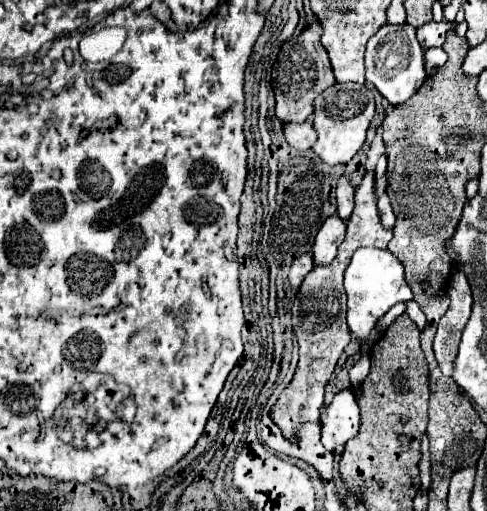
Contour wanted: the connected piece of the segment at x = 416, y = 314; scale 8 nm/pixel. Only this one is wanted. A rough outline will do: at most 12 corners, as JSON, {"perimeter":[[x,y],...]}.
{"perimeter":[[416,301],[406,303],[406,313],[422,333],[426,327],[426,315]]}

